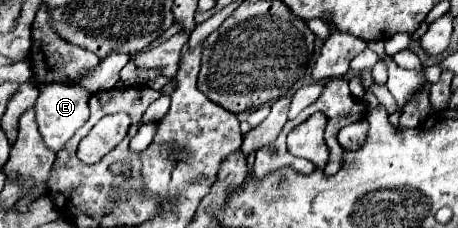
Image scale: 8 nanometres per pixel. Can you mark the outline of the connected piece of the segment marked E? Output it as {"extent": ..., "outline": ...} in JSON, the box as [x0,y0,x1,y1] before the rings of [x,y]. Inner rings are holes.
{"extent":[36,85,88,153],"outline":[[[42,85],[40,87],[40,97],[36,99],[36,125],[40,129],[42,141],[58,153],[64,149],[68,139],[86,123],[88,119],[88,91],[80,89],[78,85]]]}

